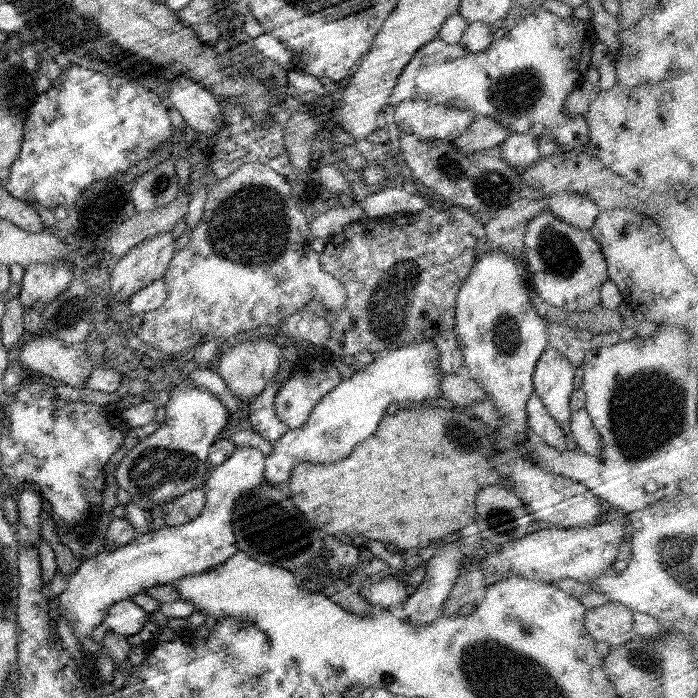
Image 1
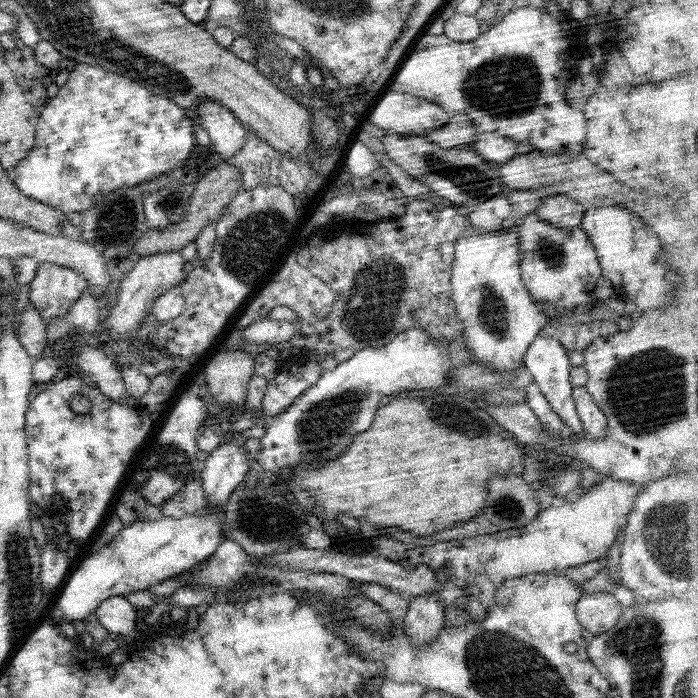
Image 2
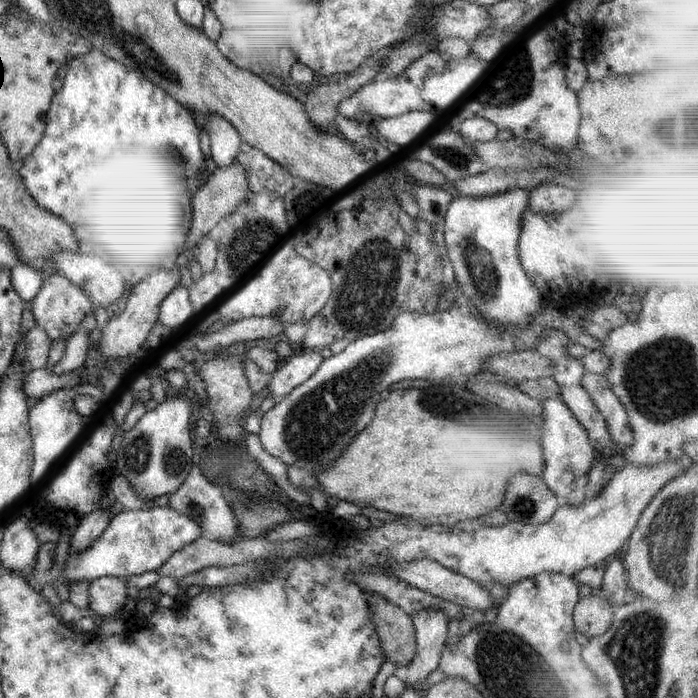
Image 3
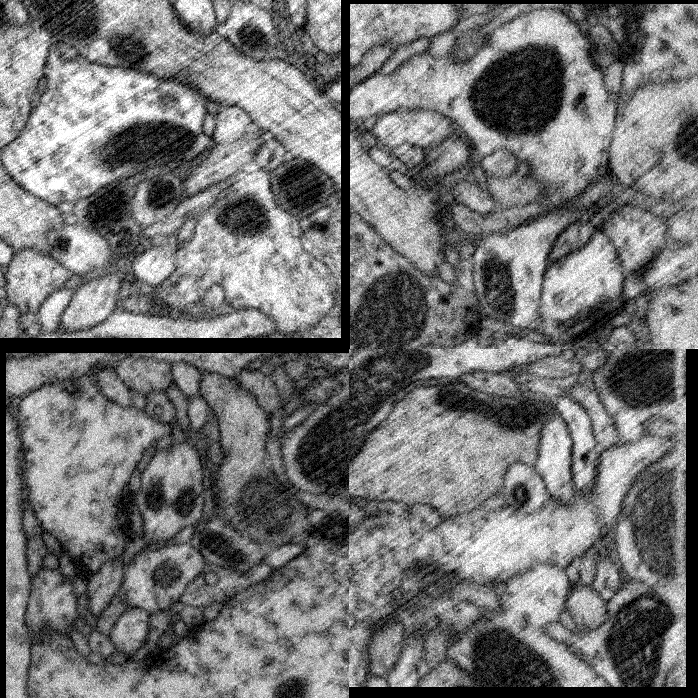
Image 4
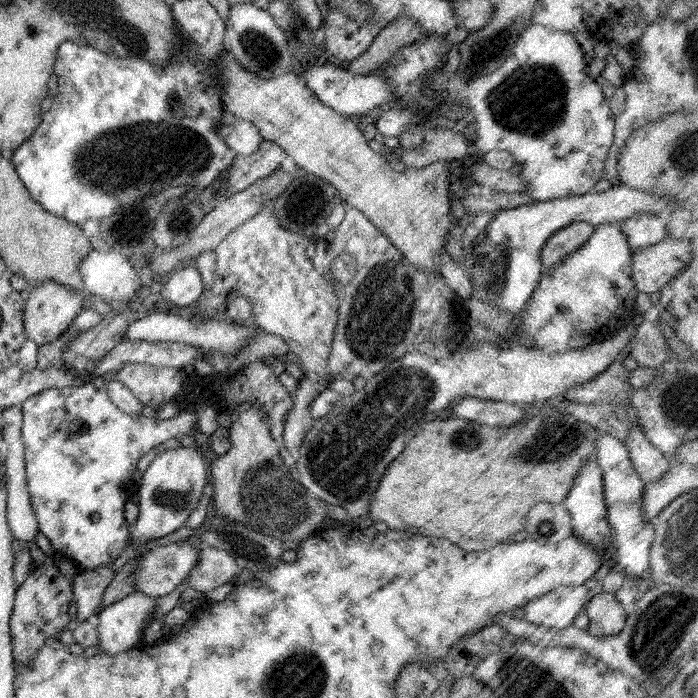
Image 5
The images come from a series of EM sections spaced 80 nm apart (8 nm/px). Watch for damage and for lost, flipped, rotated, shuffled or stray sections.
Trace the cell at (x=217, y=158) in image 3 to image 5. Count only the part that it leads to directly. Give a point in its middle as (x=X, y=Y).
(x=243, y=138)

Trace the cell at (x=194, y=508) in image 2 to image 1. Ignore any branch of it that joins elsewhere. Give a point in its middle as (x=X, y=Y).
(x=179, y=511)

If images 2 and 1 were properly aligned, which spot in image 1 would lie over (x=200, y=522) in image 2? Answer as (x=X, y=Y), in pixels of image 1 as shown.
(x=212, y=531)

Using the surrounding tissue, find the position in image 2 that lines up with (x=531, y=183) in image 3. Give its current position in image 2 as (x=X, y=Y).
(x=542, y=201)

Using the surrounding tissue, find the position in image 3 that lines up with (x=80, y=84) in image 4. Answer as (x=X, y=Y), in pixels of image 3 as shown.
(x=97, y=78)

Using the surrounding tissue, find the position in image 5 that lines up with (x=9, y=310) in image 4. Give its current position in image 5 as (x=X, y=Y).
(x=27, y=335)

